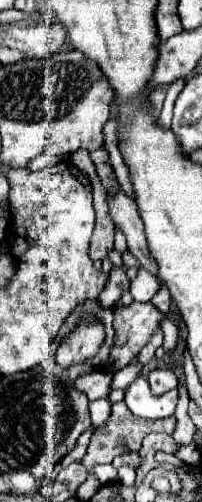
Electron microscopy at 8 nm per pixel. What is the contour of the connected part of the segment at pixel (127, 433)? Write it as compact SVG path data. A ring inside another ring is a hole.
M116 402L116 404L112 404L110 420L92 434L92 440L90 440L90 446L88 446L86 456L82 458L82 464L88 470L92 470L92 466L96 466L96 464L110 464L114 460L114 456L120 456L120 454L126 454L126 452L138 452L140 446L142 446L142 438L146 434L150 434L150 432L172 434L174 428L176 428L176 418L174 416L164 418L160 422L150 422L150 420L132 416L130 410L128 410L128 406L124 402Z

